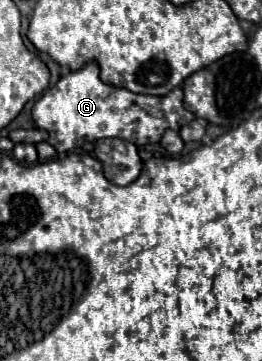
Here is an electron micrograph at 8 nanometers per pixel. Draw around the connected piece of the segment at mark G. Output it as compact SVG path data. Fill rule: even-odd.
M87 63L83 69L69 73L57 81L57 85L43 93L43 97L35 103L33 121L39 129L45 129L49 133L47 143L53 147L59 147L59 153L71 151L73 143L75 147L81 147L87 139L97 141L105 137L119 137L125 141L133 141L133 145L147 145L147 143L159 143L161 135L167 129L179 131L181 125L191 123L195 115L183 107L183 91L181 87L173 89L165 97L153 97L153 95L137 95L123 87L113 87L103 83L97 77L97 65ZM145 105L159 107L163 111L163 117L151 117L143 111Z

